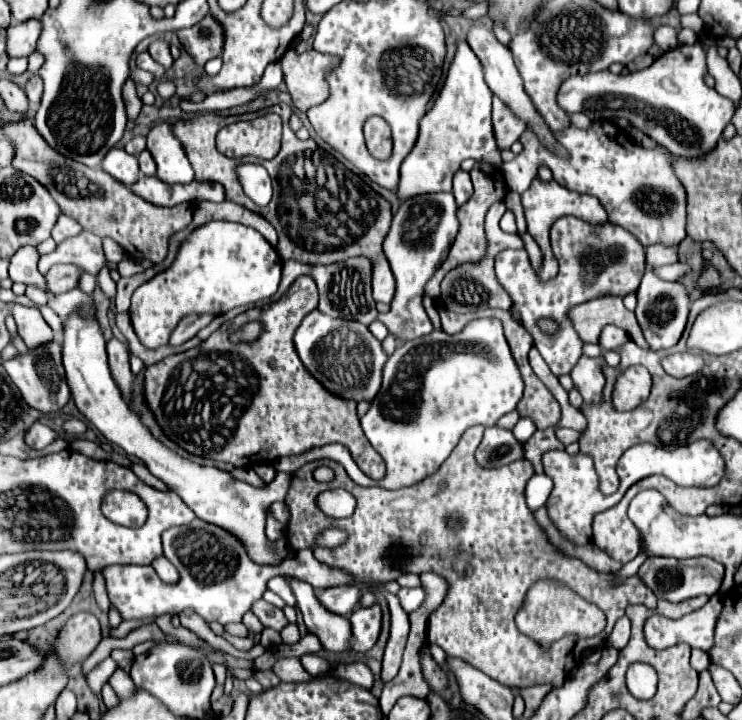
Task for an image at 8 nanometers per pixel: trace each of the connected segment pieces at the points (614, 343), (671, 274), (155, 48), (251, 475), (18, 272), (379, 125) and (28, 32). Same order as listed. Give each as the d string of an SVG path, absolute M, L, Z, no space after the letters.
M604 326L600 332L600 338L598 338L598 344L602 346L602 350L620 350L626 340L628 340L628 334L622 328Z
M668 264L668 266L658 266L658 268L652 268L652 272L662 278L662 280L670 280L670 282L676 282L680 276L684 276L688 272L688 266L686 264Z
M162 40L152 42L152 44L150 44L150 48L148 48L148 52L150 52L150 56L152 56L158 64L162 64L166 70L174 64L174 58L172 58L172 54L170 54L168 44L166 44L166 42L162 42Z
M232 468L230 474L232 474L236 480L248 482L248 484L252 484L252 486L266 486L266 482L262 482L262 478L260 478L252 468Z
M22 246L22 250L18 250L10 260L10 278L12 282L22 282L26 286L32 284L50 296L48 284L44 276L38 272L38 260L40 260L40 254L34 246Z
M374 116L364 124L366 146L372 156L379 160L386 160L392 154L391 129L382 118Z
M26 20L24 24L10 26L6 30L6 52L8 58L30 56L38 42L38 34L42 32L40 20Z

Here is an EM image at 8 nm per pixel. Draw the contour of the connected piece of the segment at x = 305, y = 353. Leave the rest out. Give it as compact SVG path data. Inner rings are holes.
M312 310L296 330L294 346L308 372L332 394L352 398L356 402L364 398L372 400L378 394L382 368L388 356L384 354L380 340L376 340L364 324L340 318L334 320L318 310Z

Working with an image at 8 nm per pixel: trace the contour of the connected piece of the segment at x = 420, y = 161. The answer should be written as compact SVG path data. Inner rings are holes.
M466 42L458 44L456 58L450 66L444 88L432 110L420 120L420 136L412 152L400 166L400 184L396 196L400 202L436 192L452 192L452 176L460 168L462 160L476 158L496 168L502 166L500 150L492 134L492 92L484 82L484 70L476 54Z

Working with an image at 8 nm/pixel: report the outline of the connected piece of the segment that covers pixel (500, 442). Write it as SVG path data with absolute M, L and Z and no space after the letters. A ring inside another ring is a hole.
M498 426L486 428L484 438L476 450L476 462L482 468L506 466L520 458L522 458L522 444L514 438L510 430L502 430Z

